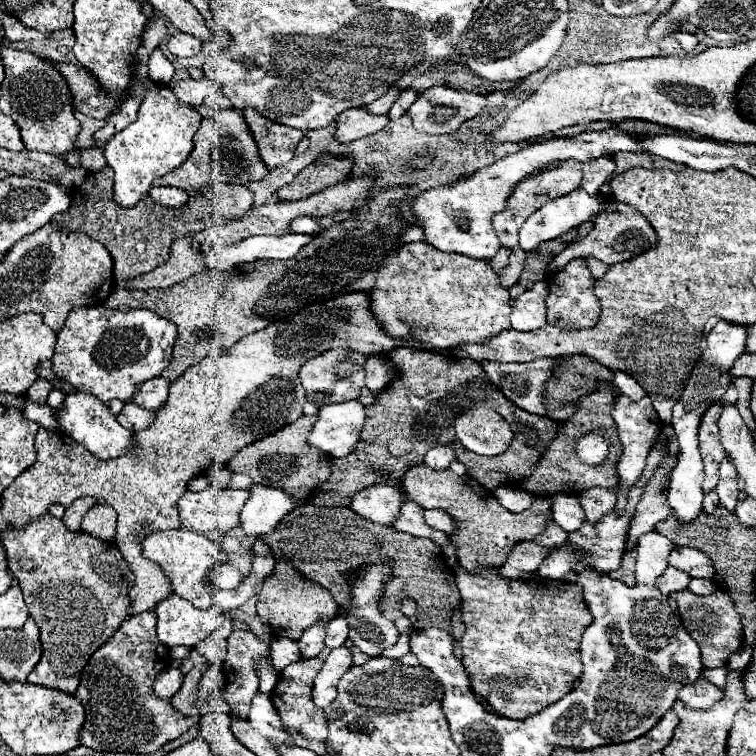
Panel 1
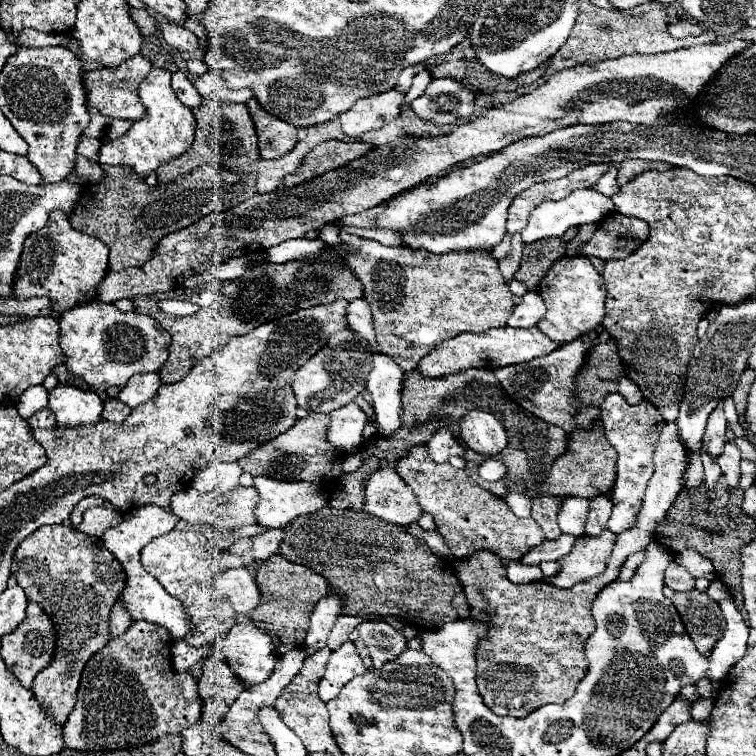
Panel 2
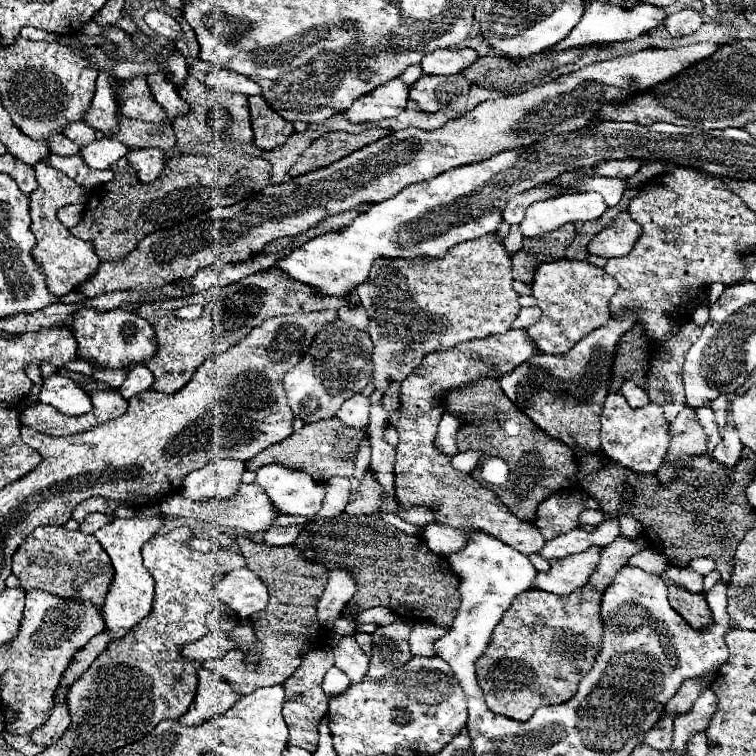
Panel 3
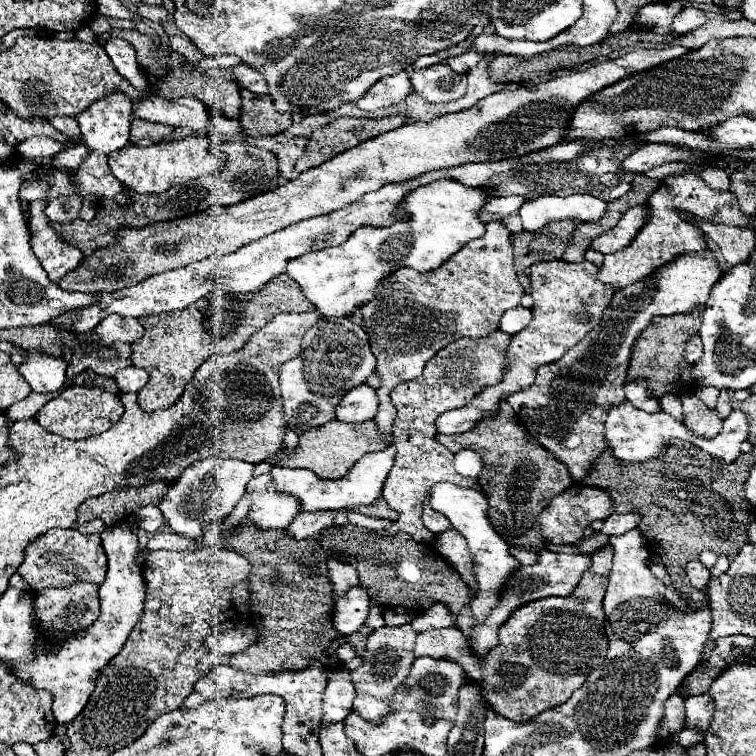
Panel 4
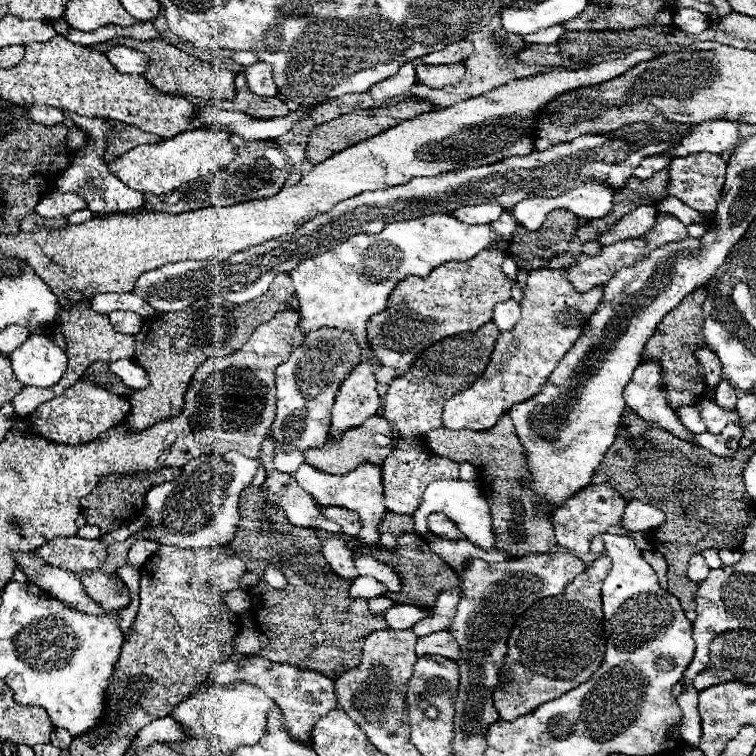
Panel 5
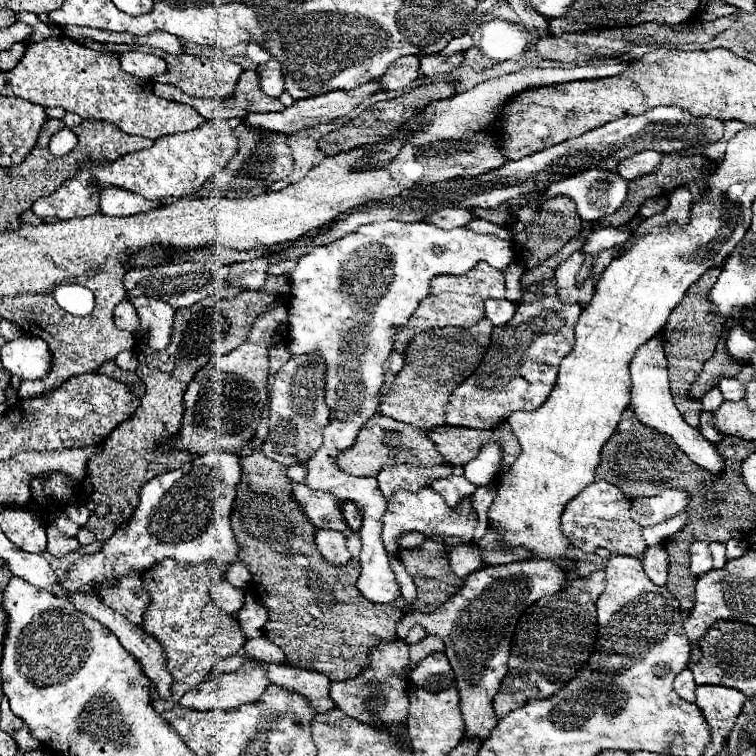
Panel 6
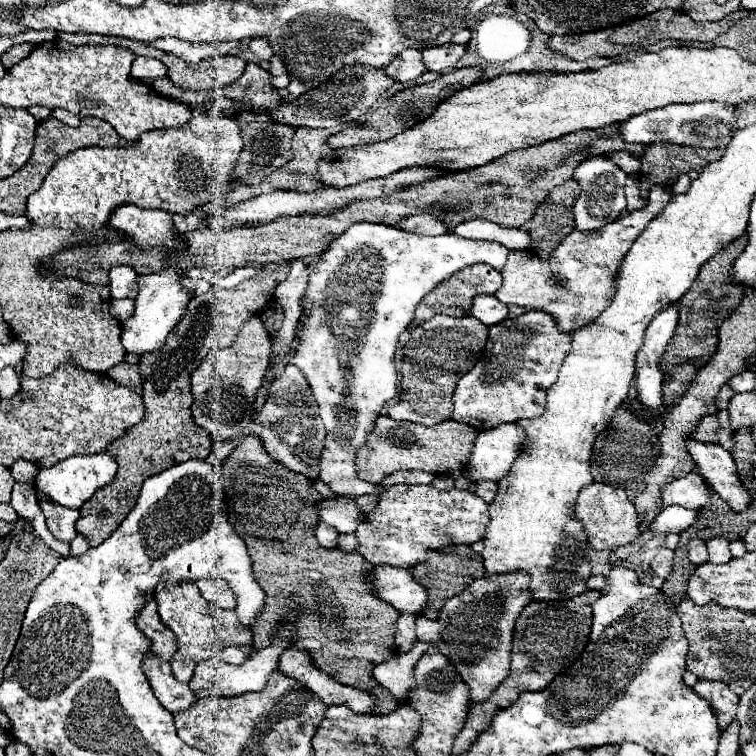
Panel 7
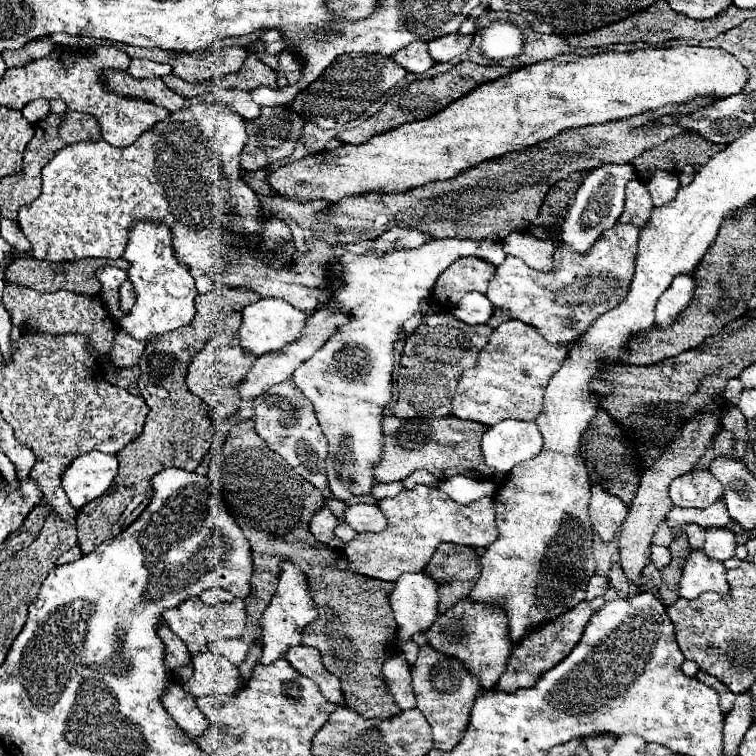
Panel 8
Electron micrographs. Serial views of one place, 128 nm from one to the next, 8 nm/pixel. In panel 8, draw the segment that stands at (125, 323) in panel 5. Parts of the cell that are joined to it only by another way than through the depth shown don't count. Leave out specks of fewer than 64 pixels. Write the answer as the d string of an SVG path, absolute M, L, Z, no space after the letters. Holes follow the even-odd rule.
M126 280L126 282L120 286L120 310L122 310L124 314L128 314L134 304L136 304L136 292L134 292L132 282Z

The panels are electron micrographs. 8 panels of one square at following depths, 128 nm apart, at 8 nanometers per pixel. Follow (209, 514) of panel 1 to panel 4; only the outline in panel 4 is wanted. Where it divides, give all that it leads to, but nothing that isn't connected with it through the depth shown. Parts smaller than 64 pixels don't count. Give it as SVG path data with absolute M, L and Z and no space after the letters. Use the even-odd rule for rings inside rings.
M268 474L256 476L248 482L246 498L250 500L248 518L262 530L286 528L300 512L300 504L296 502L296 498L276 490ZM144 506L144 510L138 510L136 516L142 518L142 522L138 526L144 528L144 530L148 530L148 532L156 532L166 522L164 514L160 512L158 506Z

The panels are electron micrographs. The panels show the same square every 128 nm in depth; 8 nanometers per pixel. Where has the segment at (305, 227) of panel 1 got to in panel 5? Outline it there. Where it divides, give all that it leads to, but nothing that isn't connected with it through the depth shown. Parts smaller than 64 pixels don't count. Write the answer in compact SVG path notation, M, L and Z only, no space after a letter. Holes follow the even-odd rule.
M504 212L496 222L490 224L490 228L492 228L498 236L502 236L504 240L508 240L508 238L512 238L512 234L514 234L514 230L516 230L516 218ZM486 248L470 260L446 262L426 278L404 278L390 294L386 310L368 322L368 344L378 362L394 368L396 376L408 374L424 348L454 334L480 330L490 322L496 304L510 300L512 280L502 272L504 258L504 250ZM430 514L430 530L440 538L450 538L450 540L464 538L456 528L456 524L450 522L450 518L444 514Z

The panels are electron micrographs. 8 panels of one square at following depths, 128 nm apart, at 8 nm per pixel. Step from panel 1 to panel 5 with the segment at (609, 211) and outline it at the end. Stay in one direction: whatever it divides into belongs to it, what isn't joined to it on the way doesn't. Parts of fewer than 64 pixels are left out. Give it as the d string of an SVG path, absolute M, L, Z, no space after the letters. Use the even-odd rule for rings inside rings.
M638 206L628 216L624 216L612 230L600 234L598 244L600 246L610 246L610 244L616 244L620 240L644 236L654 226L656 216L658 216L656 206Z

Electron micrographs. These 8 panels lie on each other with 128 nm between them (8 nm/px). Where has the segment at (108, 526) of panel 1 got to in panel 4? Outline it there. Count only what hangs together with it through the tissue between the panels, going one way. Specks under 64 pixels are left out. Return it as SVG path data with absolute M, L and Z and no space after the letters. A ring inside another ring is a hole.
M94 518L94 520L78 526L78 532L82 532L82 534L100 534L102 530L104 530L104 522L100 518Z

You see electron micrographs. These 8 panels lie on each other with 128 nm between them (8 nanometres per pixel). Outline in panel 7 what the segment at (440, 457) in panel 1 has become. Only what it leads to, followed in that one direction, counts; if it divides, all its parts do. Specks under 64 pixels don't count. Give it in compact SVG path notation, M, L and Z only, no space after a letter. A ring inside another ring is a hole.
M530 310L516 318L508 318L500 324L490 326L490 336L488 336L482 358L476 362L476 366L470 372L466 372L460 378L460 382L454 390L452 420L470 424L472 428L482 432L482 430L490 430L490 428L496 428L506 422L516 422L520 418L540 416L544 410L544 404L546 404L546 392L556 382L562 360L570 352L570 344L572 344L570 336L572 336L570 332L562 332L558 328L558 322L556 322L556 318L552 318L552 314L542 312L542 310Z

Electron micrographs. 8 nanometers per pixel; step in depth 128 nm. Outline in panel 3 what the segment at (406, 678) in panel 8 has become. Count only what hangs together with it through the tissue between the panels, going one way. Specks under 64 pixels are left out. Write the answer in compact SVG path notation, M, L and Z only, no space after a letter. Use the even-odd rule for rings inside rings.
M618 536L602 548L602 560L592 574L592 580L572 594L556 596L544 590L526 590L514 598L496 626L484 654L476 660L478 684L484 690L486 706L514 720L528 720L544 704L562 704L570 700L578 682L590 672L596 654L600 652L602 618L600 600L604 590L626 566L632 554L646 548L642 536ZM431 622L415 623L414 630L410 634L410 650L413 655L435 656L434 642L440 636L446 634L448 629L436 626Z

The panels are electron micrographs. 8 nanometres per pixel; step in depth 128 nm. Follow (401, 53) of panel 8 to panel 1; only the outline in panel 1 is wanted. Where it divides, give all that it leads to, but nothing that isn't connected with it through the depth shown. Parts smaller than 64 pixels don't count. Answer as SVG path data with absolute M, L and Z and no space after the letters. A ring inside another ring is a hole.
M350 108L338 116L338 128L334 132L334 140L340 144L370 136L380 132L388 124L388 116L372 116L366 108Z

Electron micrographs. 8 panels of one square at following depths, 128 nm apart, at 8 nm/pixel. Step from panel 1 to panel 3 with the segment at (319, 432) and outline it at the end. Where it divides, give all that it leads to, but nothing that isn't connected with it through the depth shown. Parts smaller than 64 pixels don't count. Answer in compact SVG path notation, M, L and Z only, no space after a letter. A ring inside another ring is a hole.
M358 394L356 398L350 398L348 402L344 402L344 406L338 410L336 416L350 428L366 428L366 420L370 414L368 406L370 406L370 400Z

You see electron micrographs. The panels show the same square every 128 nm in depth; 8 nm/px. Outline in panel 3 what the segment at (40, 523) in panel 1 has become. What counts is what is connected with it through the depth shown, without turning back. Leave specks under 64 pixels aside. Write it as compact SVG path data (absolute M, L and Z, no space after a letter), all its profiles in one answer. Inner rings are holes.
M40 526L32 530L12 558L12 572L26 592L42 590L64 600L90 602L98 610L102 610L114 578L110 556L96 536L86 536L80 530L70 532L64 526ZM54 702L54 706L48 710L48 718L42 726L34 728L30 738L34 738L36 742L44 744L44 746L52 746L54 742L58 742L64 734L64 730L70 724L70 710L66 702Z

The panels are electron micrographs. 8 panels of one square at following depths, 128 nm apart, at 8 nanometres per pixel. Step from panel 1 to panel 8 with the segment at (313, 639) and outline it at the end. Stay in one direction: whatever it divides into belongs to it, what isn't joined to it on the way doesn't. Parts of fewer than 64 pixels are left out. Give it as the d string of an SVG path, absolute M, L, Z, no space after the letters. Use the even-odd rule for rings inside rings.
M322 508L318 510L318 514L314 514L314 518L310 520L310 532L314 534L316 540L320 540L322 544L328 544L334 538L334 528L338 526L338 518L332 514L330 508Z

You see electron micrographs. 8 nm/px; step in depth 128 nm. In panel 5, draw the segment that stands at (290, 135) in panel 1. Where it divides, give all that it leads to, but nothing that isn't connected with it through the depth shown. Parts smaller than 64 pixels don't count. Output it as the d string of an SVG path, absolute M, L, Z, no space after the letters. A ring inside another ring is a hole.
M240 72L236 76L236 96L234 100L224 100L224 102L210 102L218 108L226 108L226 110L234 110L234 112L242 112L242 114L248 114L252 118L264 118L264 120L270 120L270 118L282 118L282 116L288 116L290 110L288 106L280 100L280 98L260 98L256 94L252 94L246 86L246 78L244 74Z

